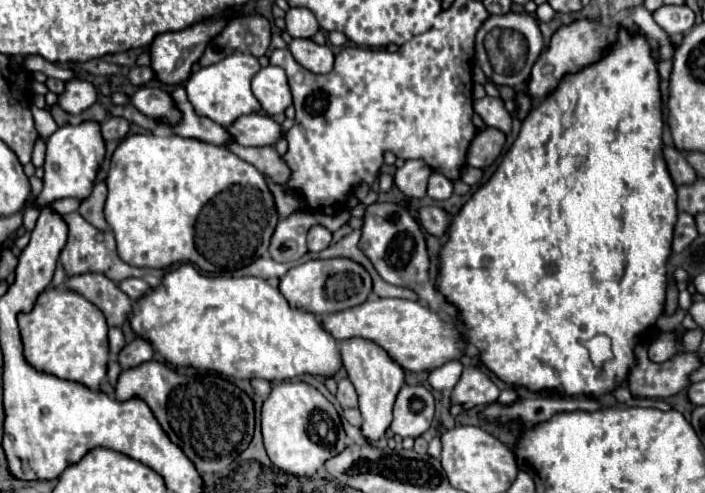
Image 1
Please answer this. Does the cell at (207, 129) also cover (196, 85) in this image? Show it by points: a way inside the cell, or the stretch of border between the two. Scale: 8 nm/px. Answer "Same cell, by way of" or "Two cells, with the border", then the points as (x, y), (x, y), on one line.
Two cells, with the border (183, 85), (185, 96), (188, 96), (189, 104), (192, 105), (193, 112), (196, 112), (197, 116), (212, 119), (212, 121), (227, 128)

